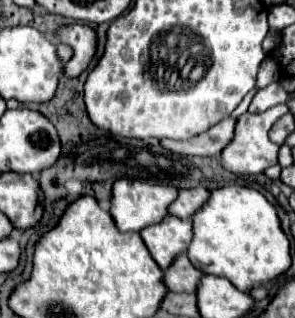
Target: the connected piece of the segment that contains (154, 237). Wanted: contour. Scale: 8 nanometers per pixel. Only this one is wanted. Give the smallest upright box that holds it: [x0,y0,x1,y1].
[140,216,192,270]

